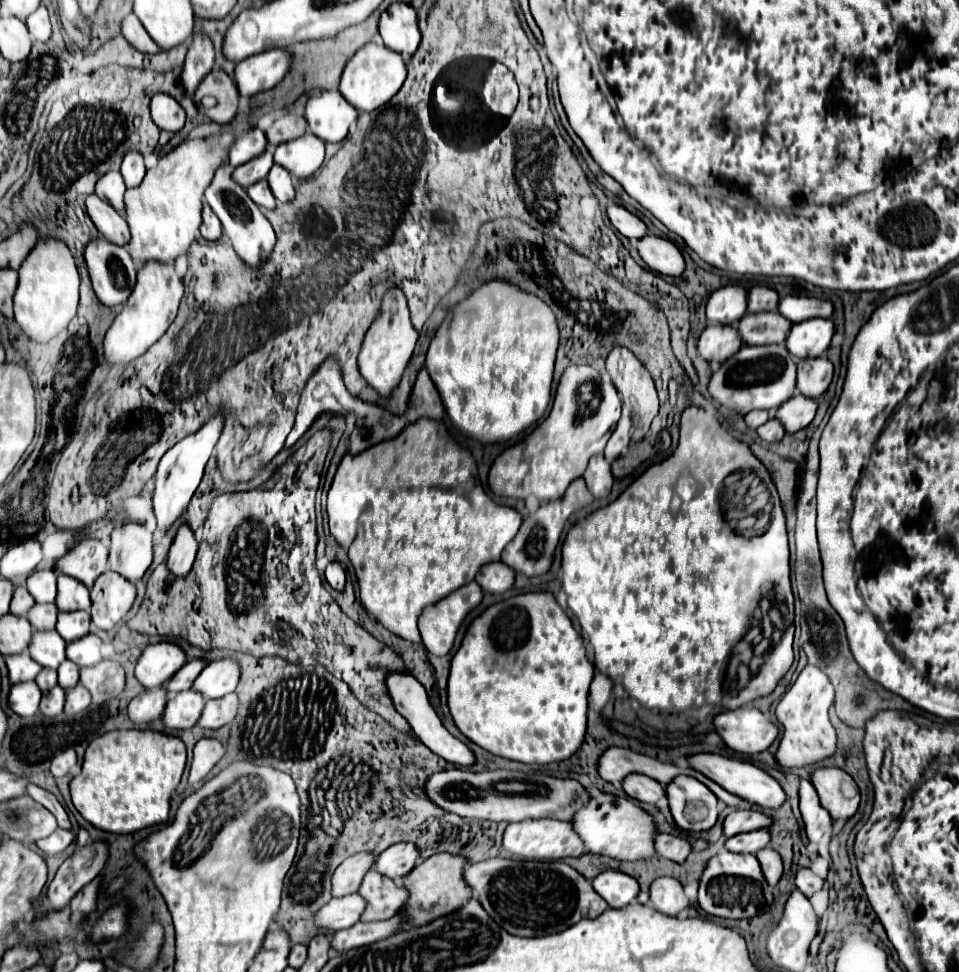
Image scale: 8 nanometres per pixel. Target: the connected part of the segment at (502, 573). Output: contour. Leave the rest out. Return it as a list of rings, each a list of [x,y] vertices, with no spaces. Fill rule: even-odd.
[[[502,561],[486,563],[480,569],[480,575],[476,575],[476,583],[482,587],[484,593],[502,595],[514,585],[514,571],[510,567],[504,567]]]

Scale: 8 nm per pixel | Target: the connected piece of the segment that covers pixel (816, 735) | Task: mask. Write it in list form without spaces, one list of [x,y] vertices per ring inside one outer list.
[[[806,665],[798,675],[796,683],[790,687],[790,691],[784,693],[784,697],[776,707],[776,717],[784,727],[780,747],[776,753],[776,761],[782,767],[792,769],[802,765],[814,765],[834,753],[836,731],[828,719],[828,709],[832,701],[834,701],[834,687],[830,679],[816,665]]]

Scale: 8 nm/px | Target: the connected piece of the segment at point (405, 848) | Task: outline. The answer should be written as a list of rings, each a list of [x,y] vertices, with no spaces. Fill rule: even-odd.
[[[396,843],[392,847],[388,847],[386,851],[382,851],[376,861],[374,861],[374,869],[380,875],[386,875],[394,881],[400,881],[404,875],[408,875],[418,859],[418,851],[412,843]]]

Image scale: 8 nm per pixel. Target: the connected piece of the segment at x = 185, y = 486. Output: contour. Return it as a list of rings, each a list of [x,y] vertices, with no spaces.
[[[216,415],[208,423],[204,423],[204,427],[198,429],[194,435],[188,435],[182,441],[178,441],[160,459],[156,475],[154,475],[156,489],[154,489],[154,495],[152,495],[154,513],[156,513],[156,519],[158,519],[158,533],[166,533],[176,523],[176,519],[186,511],[196,487],[202,481],[204,467],[206,467],[206,463],[212,455],[212,449],[214,449],[218,437],[220,437],[222,425],[224,425],[224,415]]]

